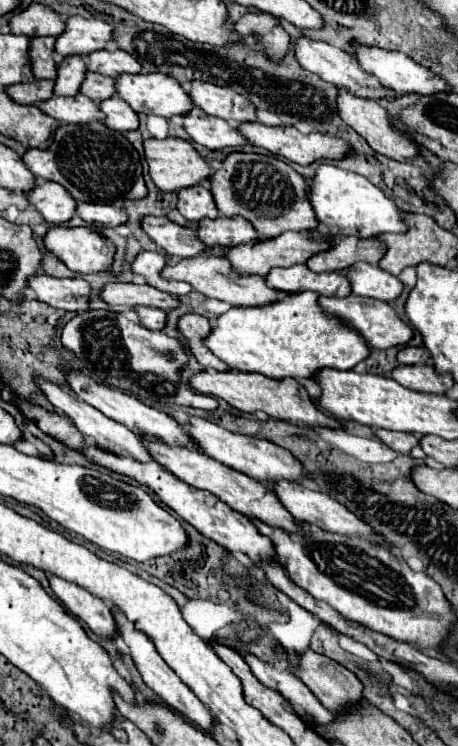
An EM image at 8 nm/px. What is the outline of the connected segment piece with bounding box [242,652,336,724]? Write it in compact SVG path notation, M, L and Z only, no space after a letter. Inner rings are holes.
M244 652L242 658L246 660L246 664L250 666L252 674L268 688L278 690L290 704L292 708L300 714L300 716L312 716L316 720L316 724L328 724L332 722L336 716L326 710L322 704L318 704L318 698L308 690L306 684L302 684L302 680L298 680L294 674L278 670L276 666L272 666L270 662L260 660L254 654Z

